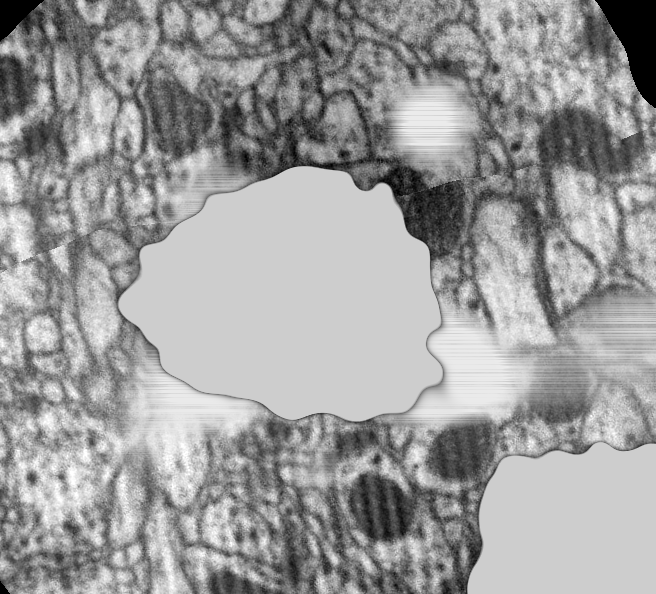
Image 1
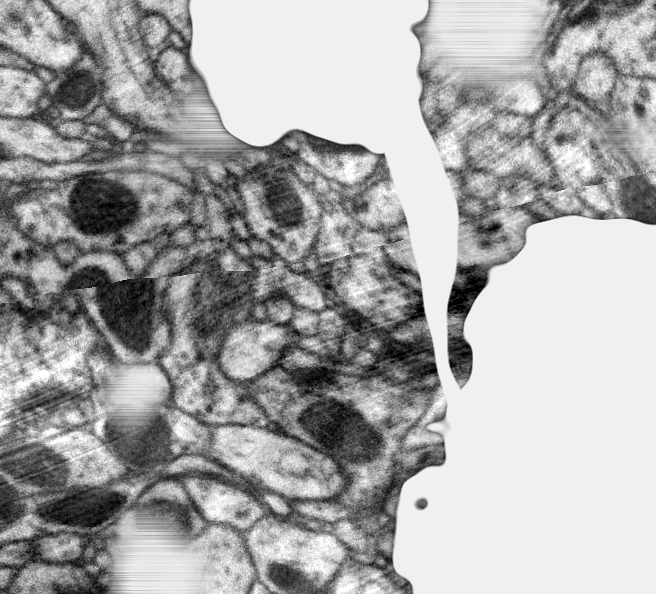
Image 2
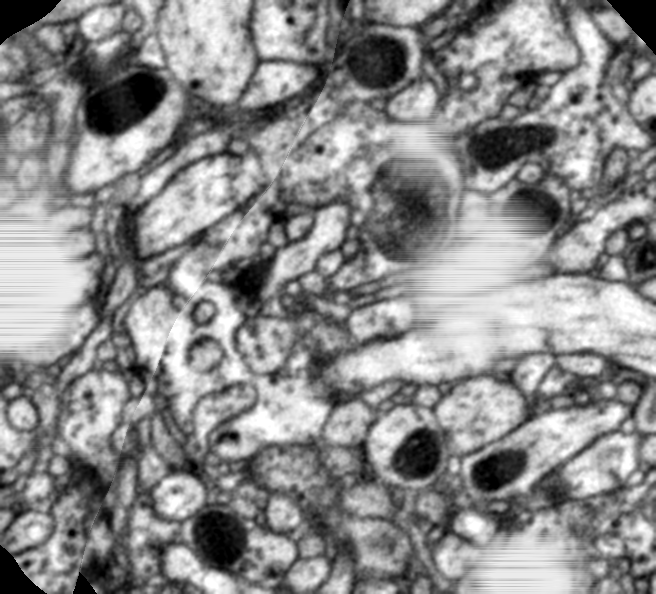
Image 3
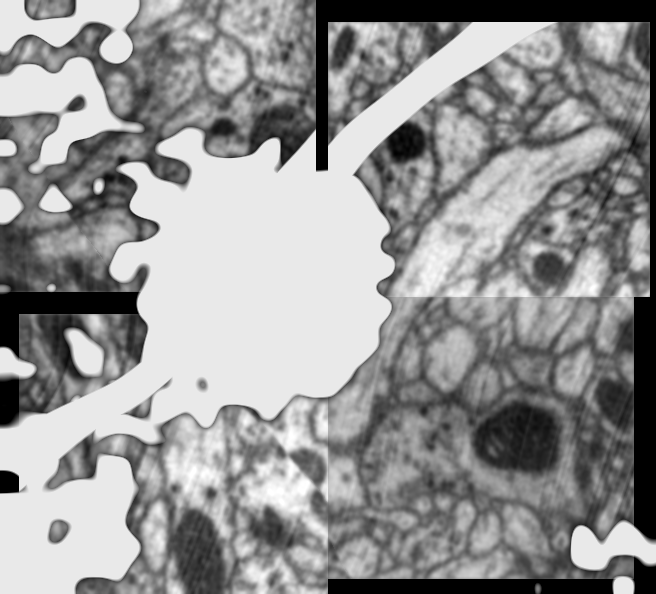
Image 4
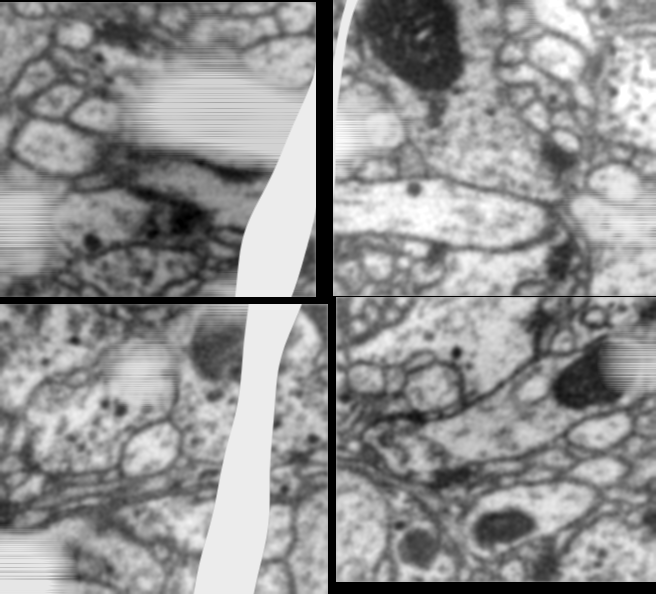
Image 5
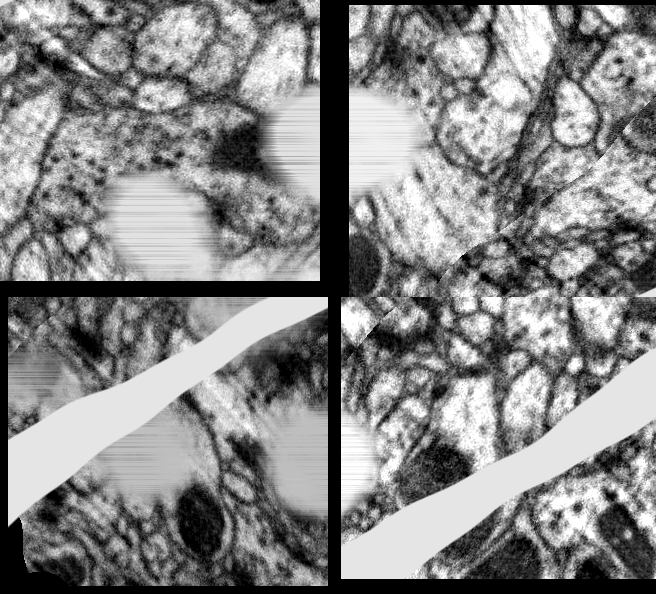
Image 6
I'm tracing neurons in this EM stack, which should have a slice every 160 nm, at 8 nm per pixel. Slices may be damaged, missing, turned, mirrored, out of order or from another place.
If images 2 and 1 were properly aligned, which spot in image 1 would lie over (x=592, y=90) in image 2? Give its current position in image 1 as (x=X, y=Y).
(x=7, y=176)

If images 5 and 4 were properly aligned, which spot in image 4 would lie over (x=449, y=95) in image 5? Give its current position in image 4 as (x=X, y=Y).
(x=466, y=451)

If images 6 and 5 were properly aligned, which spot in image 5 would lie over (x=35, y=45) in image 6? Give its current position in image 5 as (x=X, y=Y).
(x=385, y=239)

